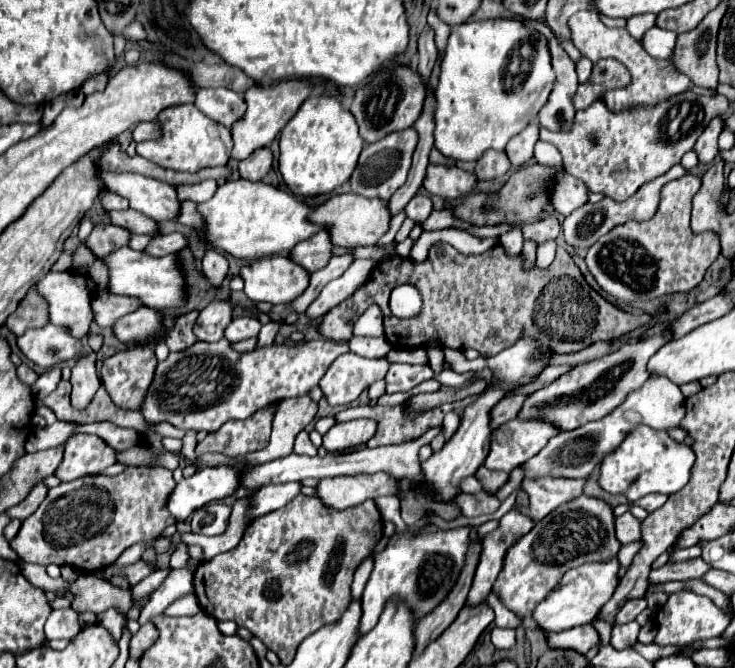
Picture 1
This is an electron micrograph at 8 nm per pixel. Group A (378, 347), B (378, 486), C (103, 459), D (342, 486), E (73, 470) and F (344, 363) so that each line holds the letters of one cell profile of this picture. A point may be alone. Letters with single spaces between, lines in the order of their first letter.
A
B D
C E
F

